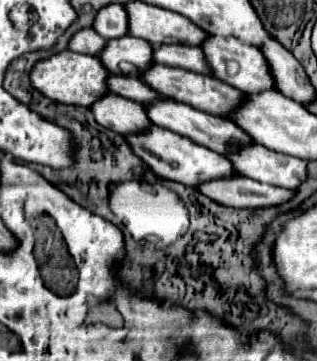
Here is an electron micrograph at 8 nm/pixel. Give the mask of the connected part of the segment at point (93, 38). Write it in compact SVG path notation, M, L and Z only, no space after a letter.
M89 28L89 30L79 30L73 34L73 38L69 40L69 50L73 52L81 52L81 54L89 54L89 56L97 56L103 46L105 46L105 38L99 38L99 34Z

